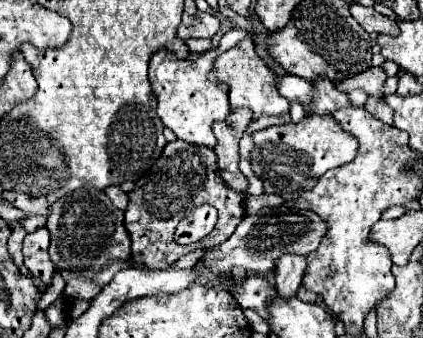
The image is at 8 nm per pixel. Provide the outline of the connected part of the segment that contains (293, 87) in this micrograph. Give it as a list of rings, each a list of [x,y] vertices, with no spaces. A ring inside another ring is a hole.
[[[285,75],[285,77],[277,77],[279,81],[279,91],[285,99],[289,101],[295,101],[299,99],[305,107],[305,113],[311,113],[311,107],[309,107],[309,101],[311,101],[311,83],[301,79],[301,77],[291,77],[291,75]]]

